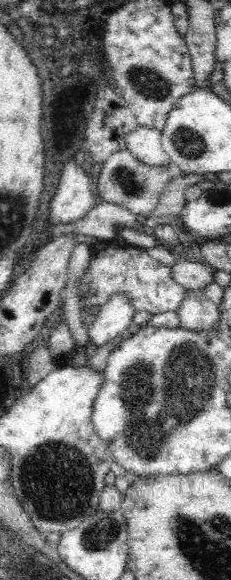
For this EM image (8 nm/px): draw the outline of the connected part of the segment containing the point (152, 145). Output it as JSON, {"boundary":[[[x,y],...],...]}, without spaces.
{"boundary":[[[135,128],[127,135],[125,148],[151,168],[159,168],[170,162],[169,155],[162,147],[162,132],[155,128]]]}

